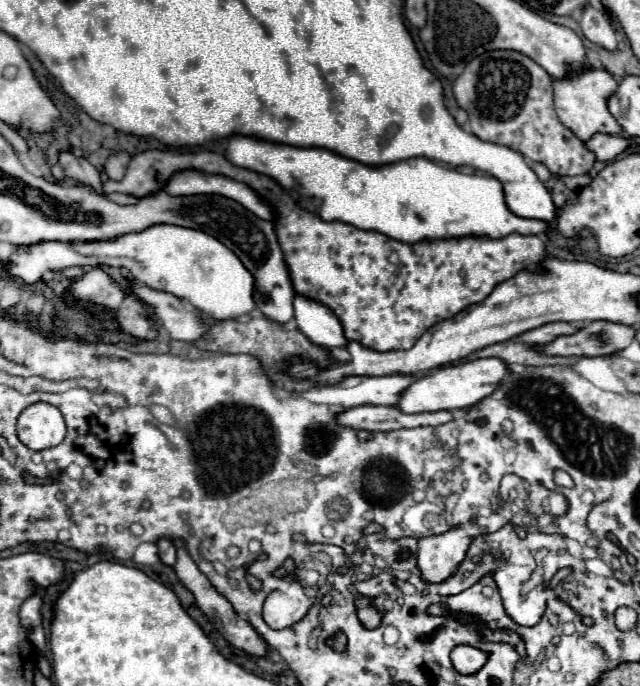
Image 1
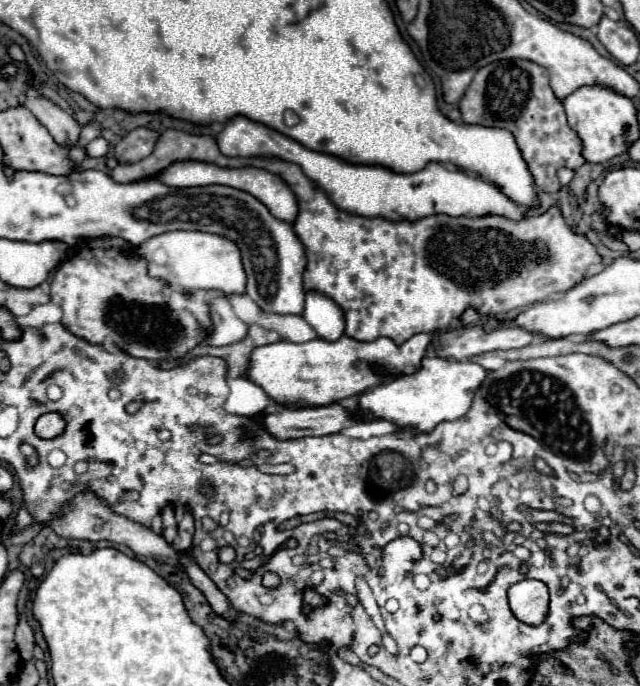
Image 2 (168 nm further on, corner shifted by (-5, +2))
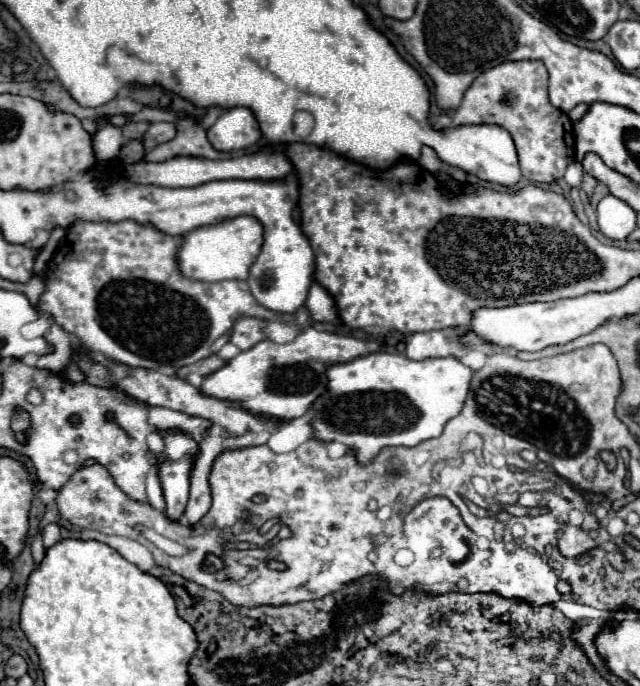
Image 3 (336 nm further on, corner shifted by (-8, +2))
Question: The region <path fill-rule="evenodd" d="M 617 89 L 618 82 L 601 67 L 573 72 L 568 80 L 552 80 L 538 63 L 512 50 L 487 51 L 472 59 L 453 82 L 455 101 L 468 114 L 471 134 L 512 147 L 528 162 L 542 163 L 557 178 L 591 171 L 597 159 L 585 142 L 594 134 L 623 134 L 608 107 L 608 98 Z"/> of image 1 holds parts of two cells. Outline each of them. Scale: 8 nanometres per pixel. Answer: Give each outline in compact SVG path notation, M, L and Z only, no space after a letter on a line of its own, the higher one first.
M487 51L472 59L454 80L453 95L458 106L468 114L471 134L512 147L528 162L542 163L557 178L588 174L597 161L585 142L560 122L555 111L552 77L518 51Z
M598 66L573 72L568 80L553 80L556 114L562 125L572 131L580 141L587 142L598 133L620 136L623 134L622 127L608 107L608 98L612 98L617 89L618 82L614 80L612 74Z

